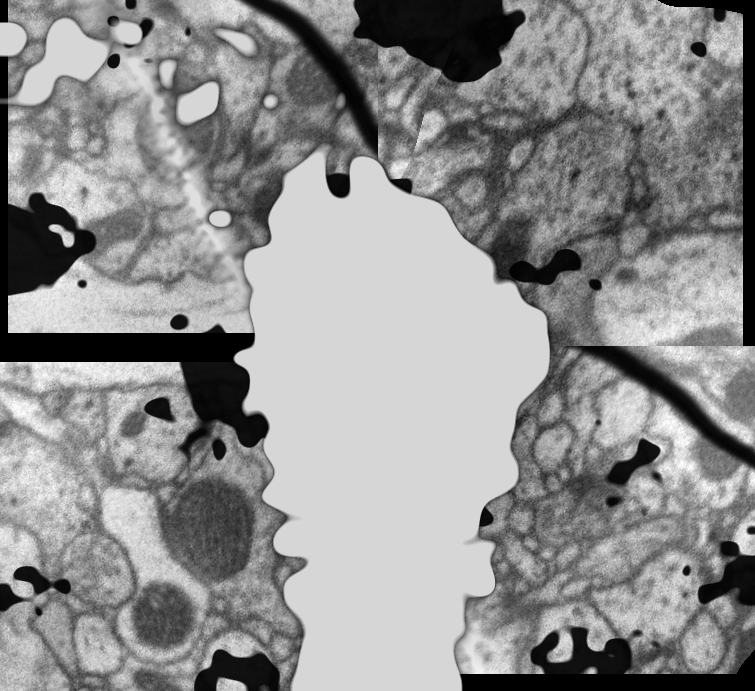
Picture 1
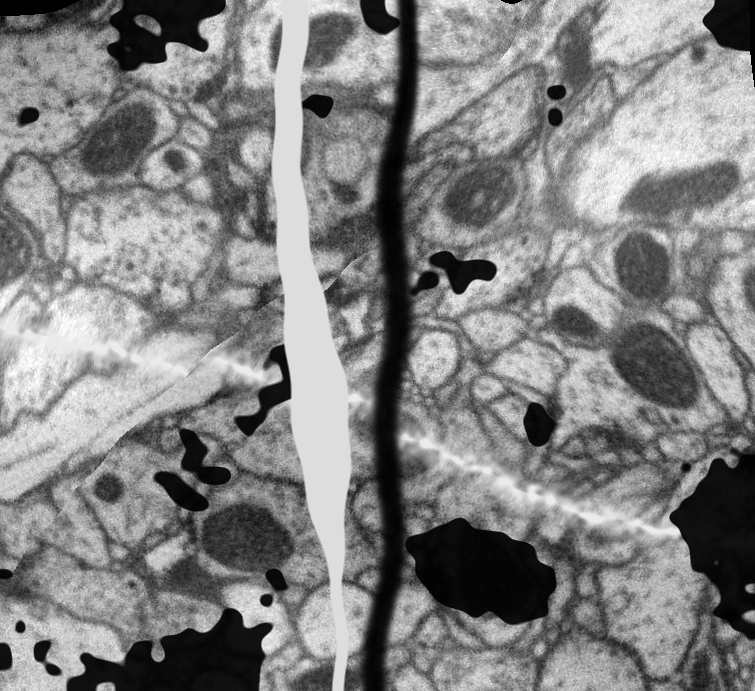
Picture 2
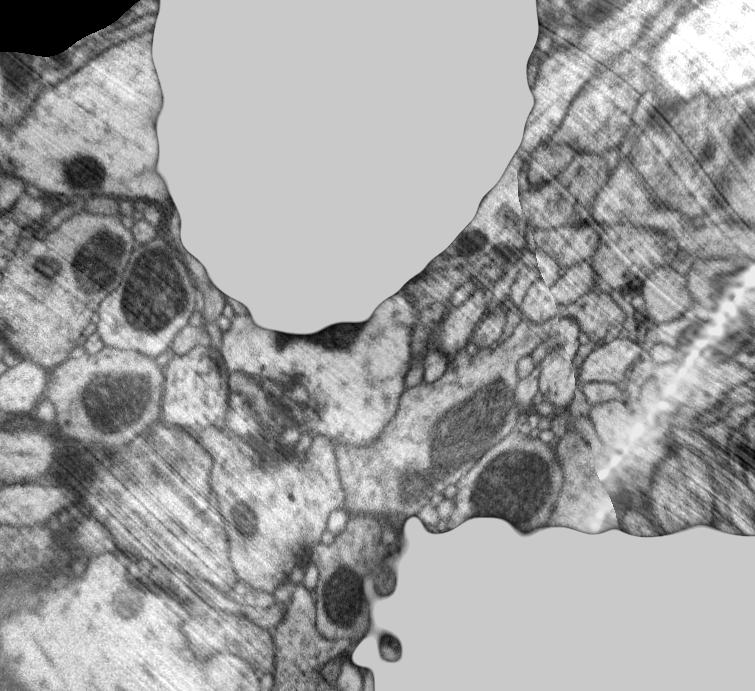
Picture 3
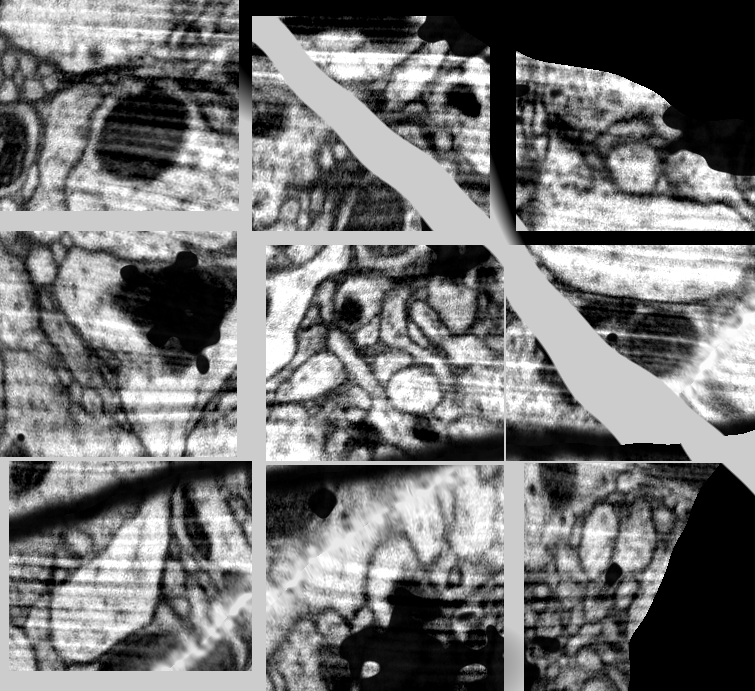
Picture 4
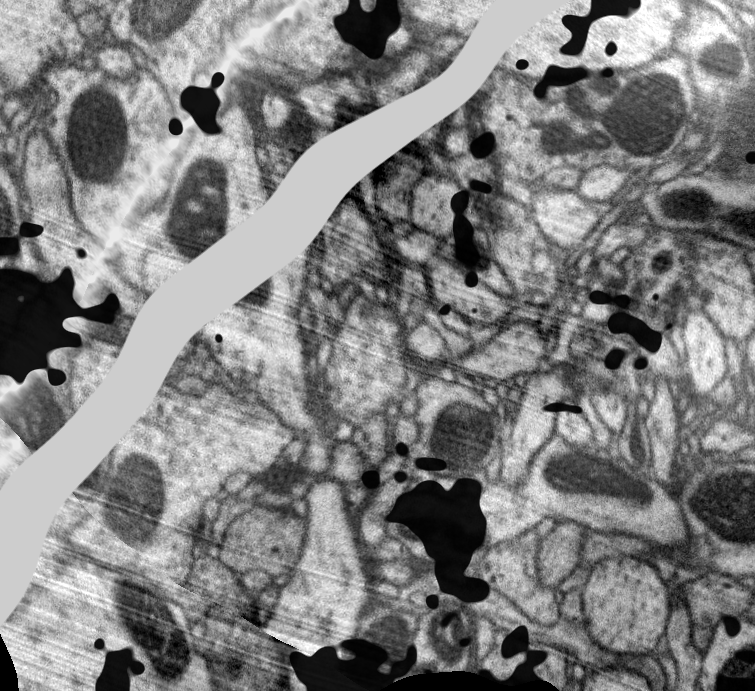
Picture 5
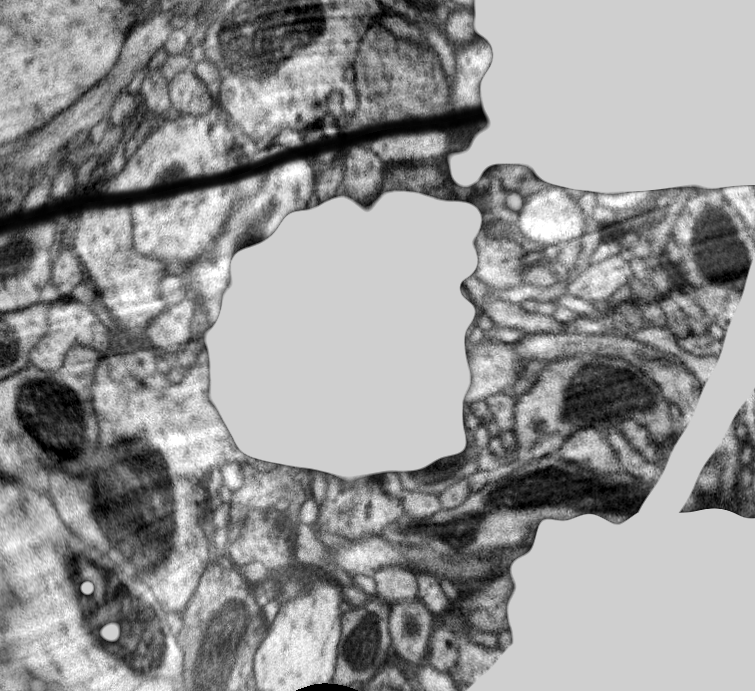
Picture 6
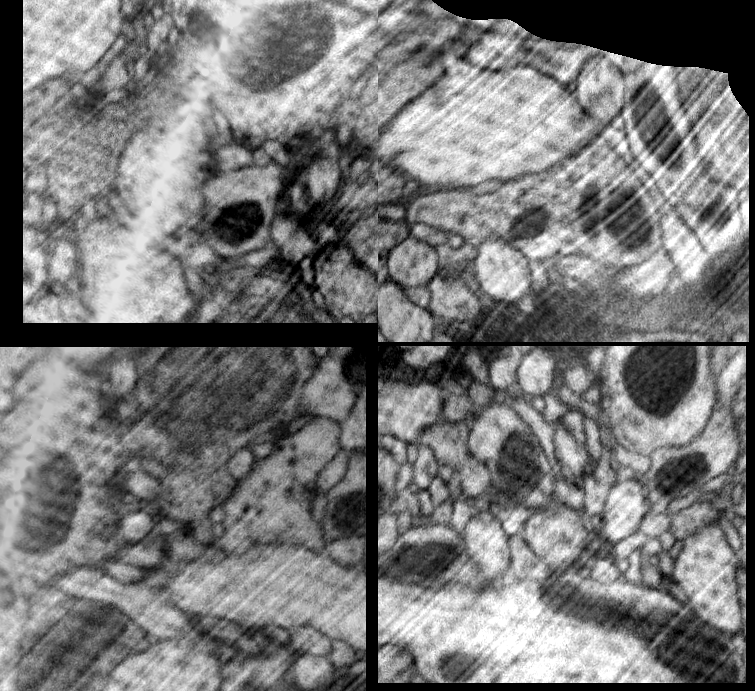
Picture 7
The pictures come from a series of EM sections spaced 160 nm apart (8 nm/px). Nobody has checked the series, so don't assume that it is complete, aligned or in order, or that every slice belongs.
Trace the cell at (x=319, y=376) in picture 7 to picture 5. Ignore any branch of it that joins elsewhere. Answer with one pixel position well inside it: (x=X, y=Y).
(x=427, y=343)

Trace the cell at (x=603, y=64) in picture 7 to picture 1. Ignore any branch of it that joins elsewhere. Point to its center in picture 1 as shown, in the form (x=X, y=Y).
(x=730, y=39)

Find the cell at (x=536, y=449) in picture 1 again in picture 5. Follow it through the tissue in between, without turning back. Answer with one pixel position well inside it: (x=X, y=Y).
(x=572, y=425)

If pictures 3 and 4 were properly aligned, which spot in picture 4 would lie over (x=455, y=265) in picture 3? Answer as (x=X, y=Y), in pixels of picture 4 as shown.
(x=338, y=330)

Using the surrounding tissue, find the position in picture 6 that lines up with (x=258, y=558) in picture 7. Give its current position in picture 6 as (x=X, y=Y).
(x=342, y=528)

